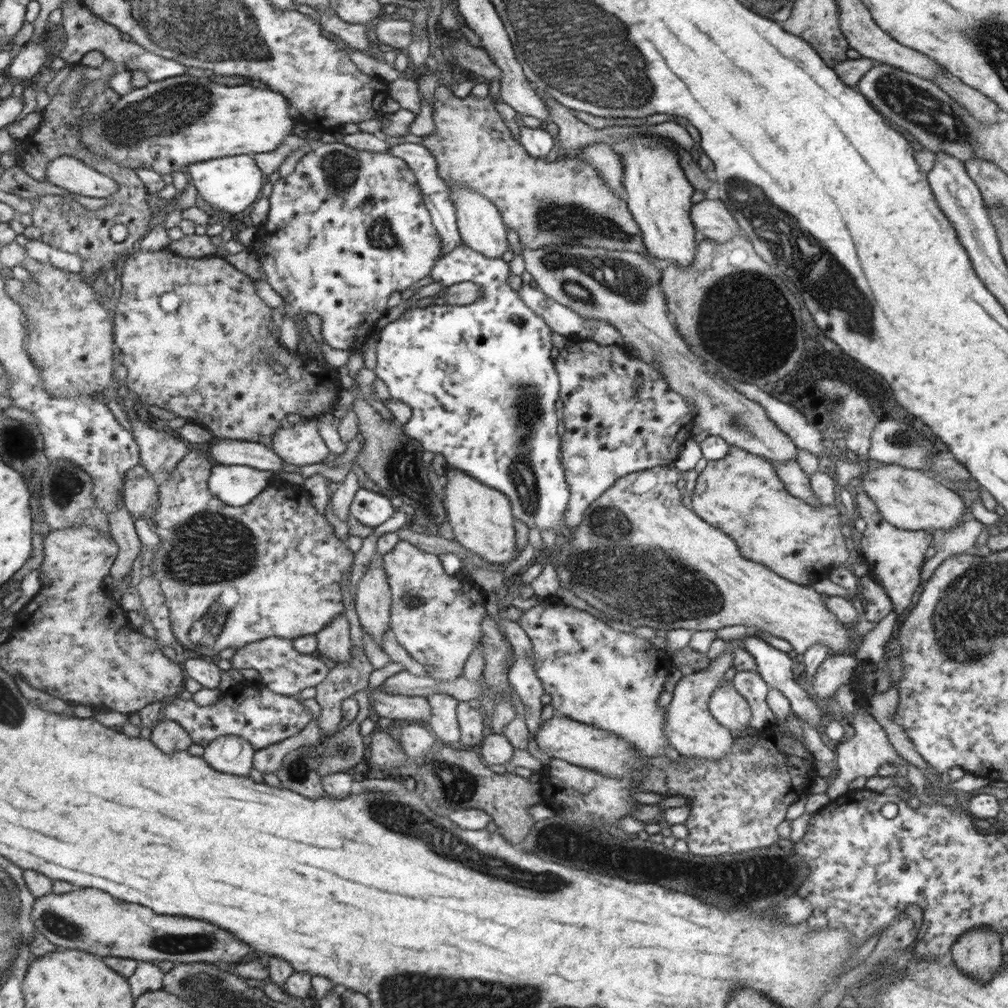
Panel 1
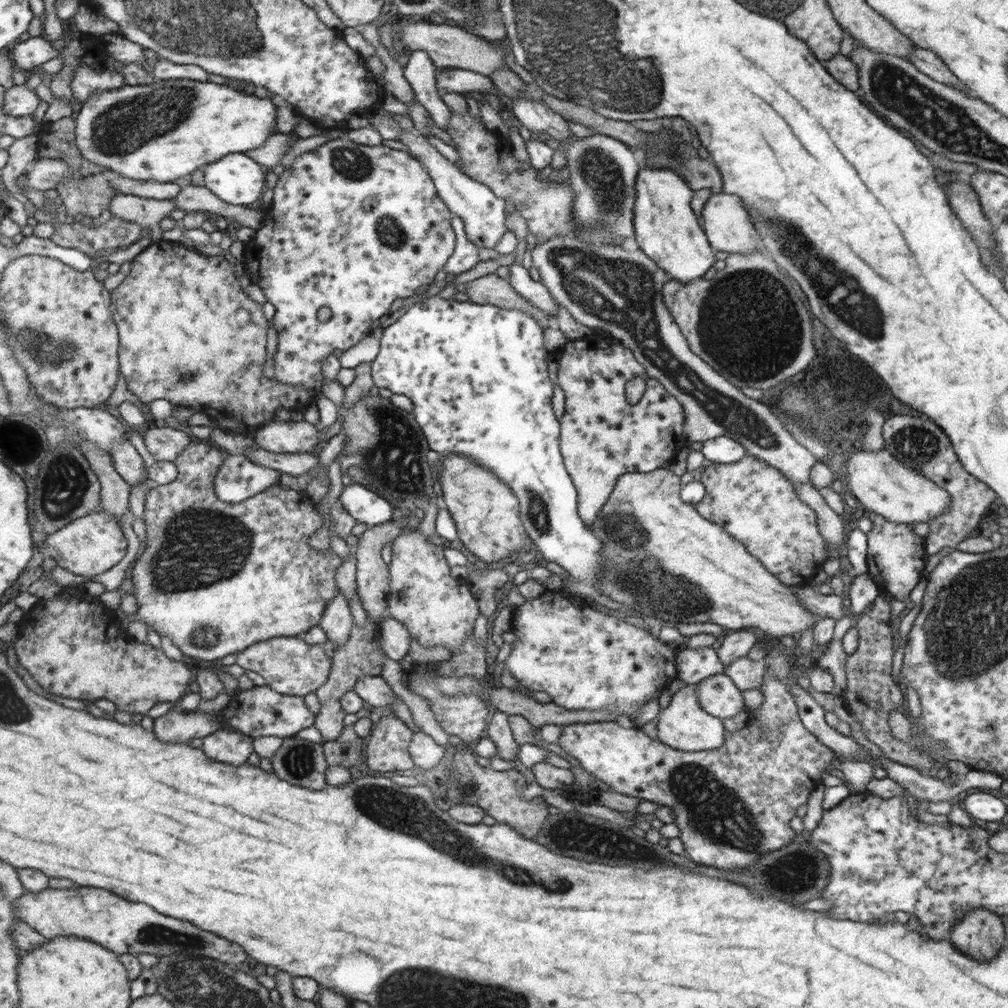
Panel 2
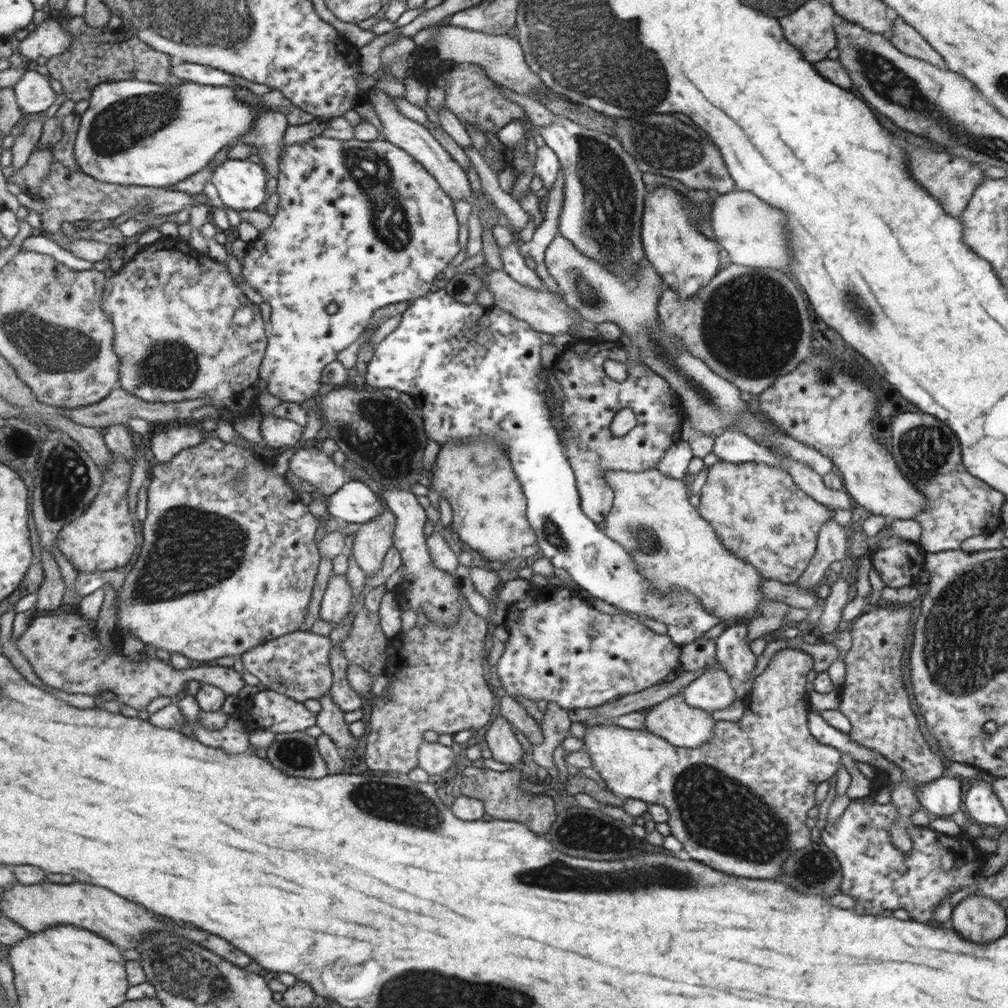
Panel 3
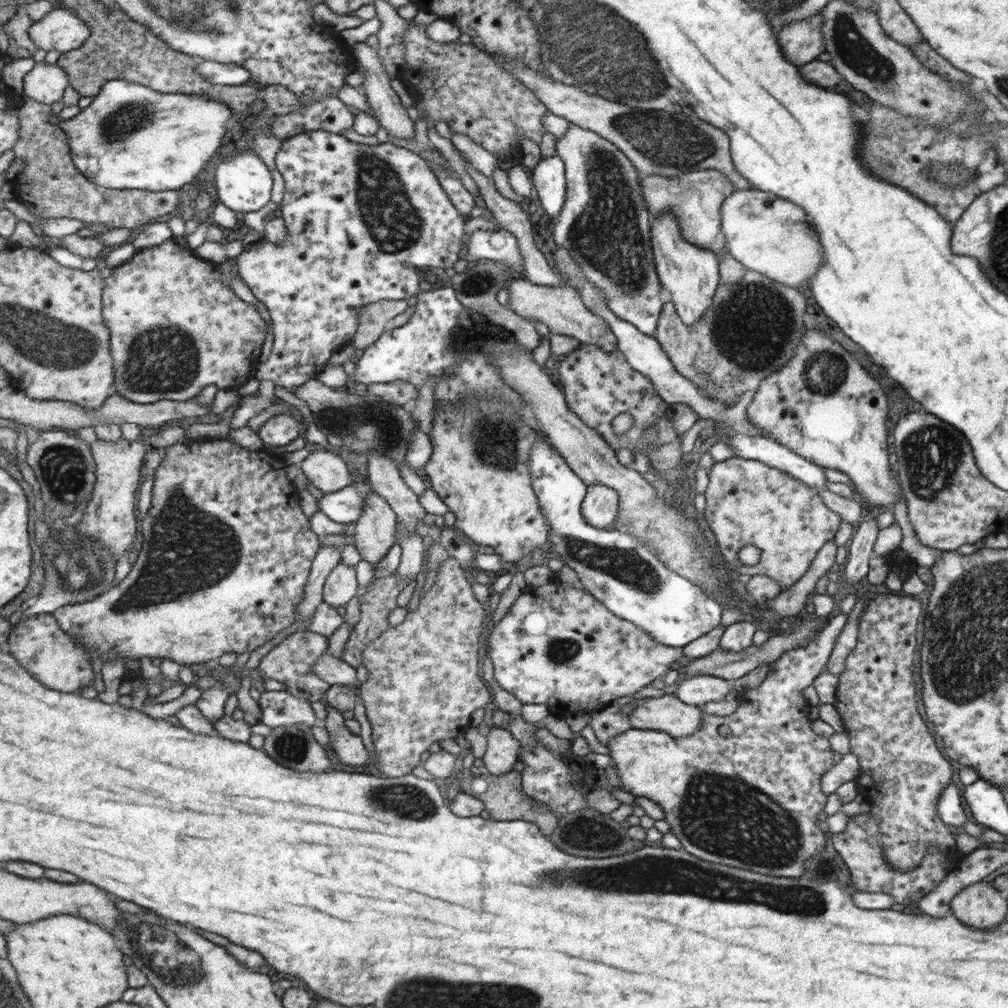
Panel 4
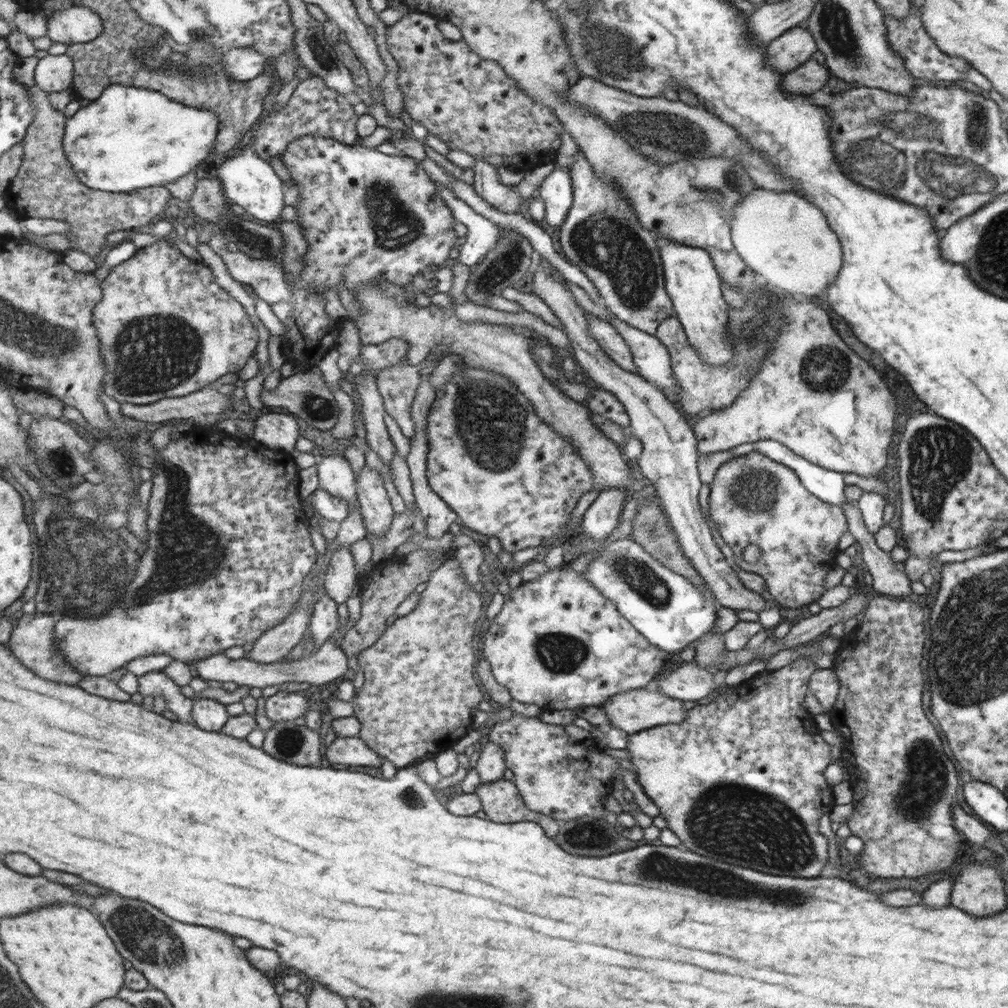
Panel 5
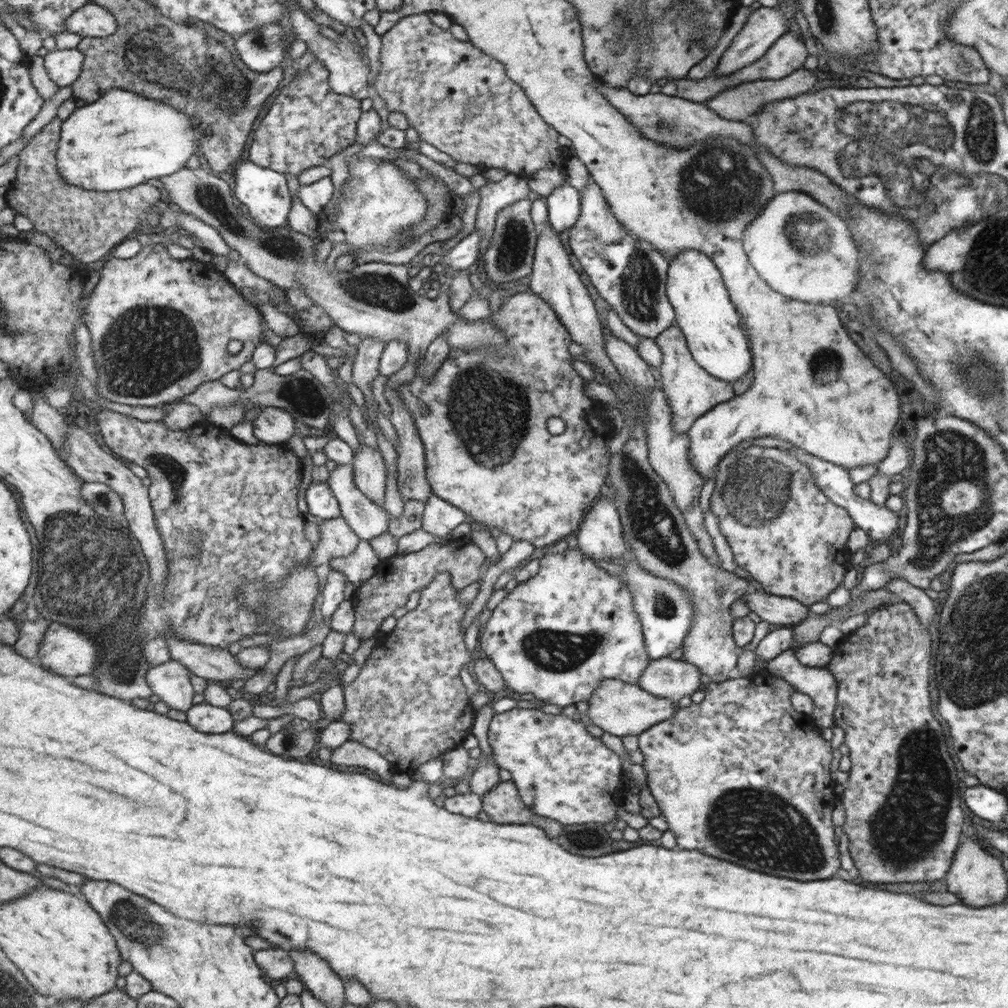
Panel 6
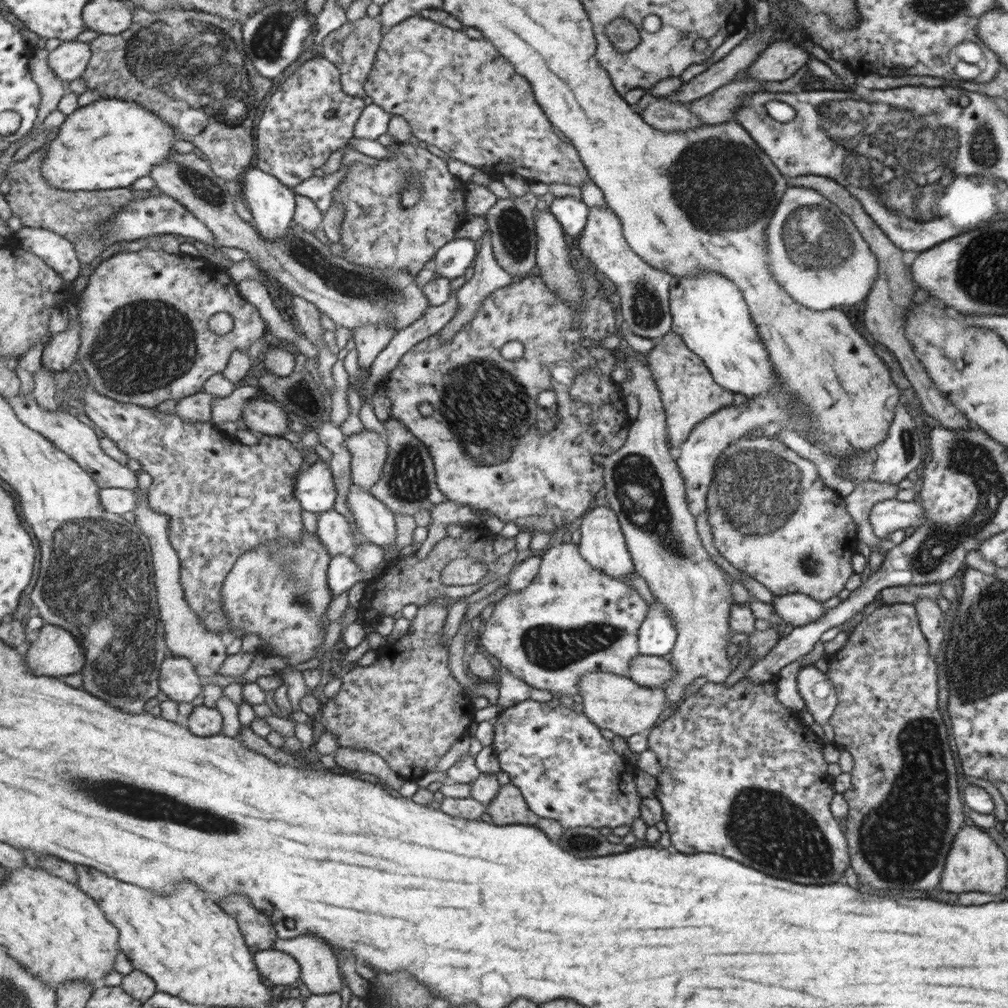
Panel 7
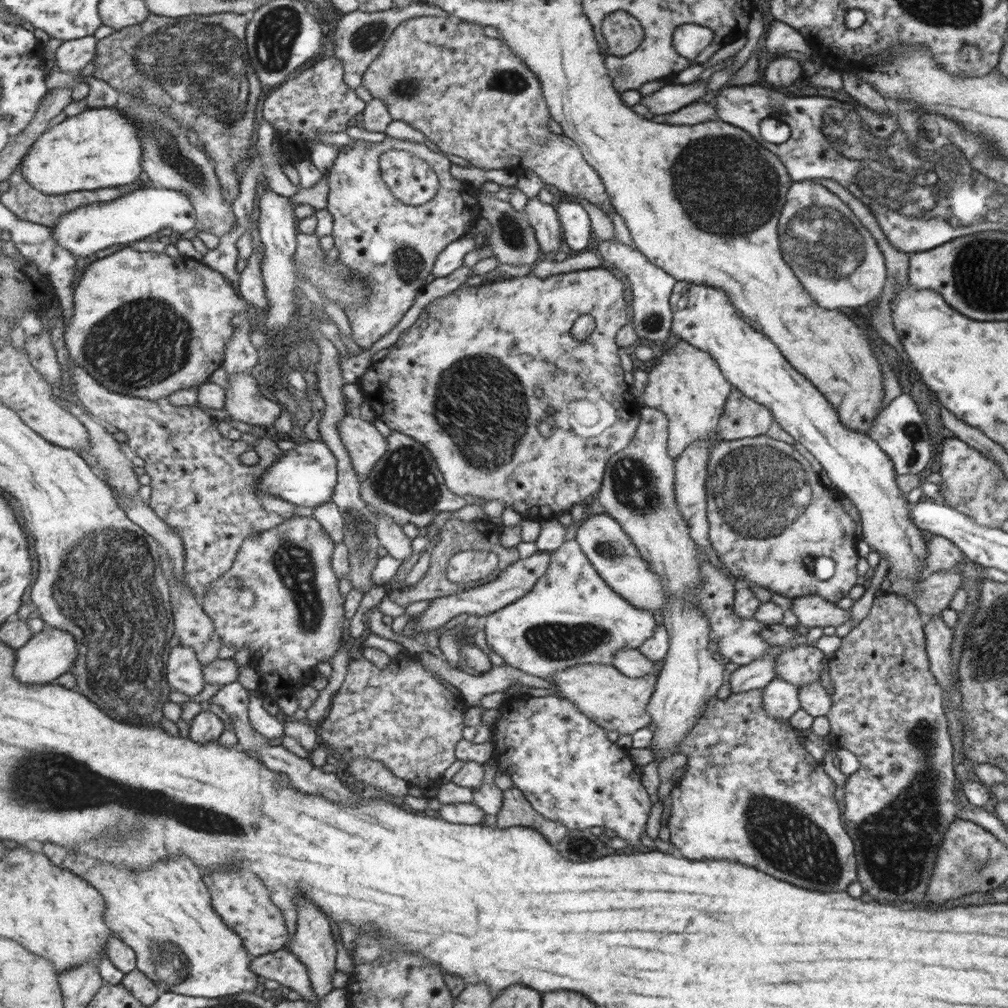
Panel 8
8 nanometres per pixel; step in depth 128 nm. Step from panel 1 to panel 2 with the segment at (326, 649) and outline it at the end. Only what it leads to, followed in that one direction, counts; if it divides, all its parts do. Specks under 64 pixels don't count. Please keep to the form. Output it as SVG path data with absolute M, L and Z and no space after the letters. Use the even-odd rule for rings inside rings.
M338 592L338 595L327 605L320 627L325 631L331 649L337 644L345 644L354 627L353 614L349 608L349 598Z

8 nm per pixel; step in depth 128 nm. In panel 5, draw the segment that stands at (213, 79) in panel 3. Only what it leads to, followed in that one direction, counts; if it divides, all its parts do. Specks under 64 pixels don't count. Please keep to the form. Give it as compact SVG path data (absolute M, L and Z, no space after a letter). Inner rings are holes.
M250 46L233 48L222 58L224 70L235 80L247 82L263 74L267 68L268 58Z

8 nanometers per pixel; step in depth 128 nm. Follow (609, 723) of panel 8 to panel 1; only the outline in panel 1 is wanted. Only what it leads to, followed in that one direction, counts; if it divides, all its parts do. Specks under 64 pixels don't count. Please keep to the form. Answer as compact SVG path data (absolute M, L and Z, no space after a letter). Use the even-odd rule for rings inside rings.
M726 641L725 650L717 658L711 660L706 669L683 673L674 685L671 700L667 705L668 710L665 713L663 736L666 736L667 742L677 750L679 756L717 760L726 756L731 750L731 744L735 742L727 728L719 725L709 709L712 692L718 688L723 673L732 666L730 648L733 644L729 641Z

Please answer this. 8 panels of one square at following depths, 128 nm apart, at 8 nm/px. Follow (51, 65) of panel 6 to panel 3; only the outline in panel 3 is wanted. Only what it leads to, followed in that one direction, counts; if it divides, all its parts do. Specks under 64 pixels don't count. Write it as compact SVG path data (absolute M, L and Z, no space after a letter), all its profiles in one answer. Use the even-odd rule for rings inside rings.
M32 66L14 86L16 102L23 114L27 113L36 116L36 114L49 110L55 104L57 94L51 88L49 78L52 78L50 73L49 77L41 75Z

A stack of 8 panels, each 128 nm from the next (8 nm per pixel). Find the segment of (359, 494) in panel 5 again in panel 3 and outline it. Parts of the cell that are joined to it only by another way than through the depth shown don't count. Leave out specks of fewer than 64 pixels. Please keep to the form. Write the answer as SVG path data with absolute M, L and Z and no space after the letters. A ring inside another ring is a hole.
M387 511L363 523L354 534L353 556L365 577L378 572L387 549L393 546L393 516Z

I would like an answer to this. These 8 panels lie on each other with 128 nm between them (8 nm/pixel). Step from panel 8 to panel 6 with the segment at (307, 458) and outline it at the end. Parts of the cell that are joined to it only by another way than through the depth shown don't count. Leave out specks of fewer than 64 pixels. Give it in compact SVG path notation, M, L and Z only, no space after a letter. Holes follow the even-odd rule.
M328 481L313 483L305 492L308 512L324 520L342 516L340 502L335 498Z

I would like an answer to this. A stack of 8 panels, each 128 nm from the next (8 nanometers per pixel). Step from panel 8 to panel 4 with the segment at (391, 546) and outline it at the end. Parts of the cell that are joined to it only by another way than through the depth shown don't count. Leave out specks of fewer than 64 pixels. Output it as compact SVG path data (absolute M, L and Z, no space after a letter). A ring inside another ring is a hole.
M310 451L300 465L306 478L323 493L334 493L353 484L347 461L329 451Z

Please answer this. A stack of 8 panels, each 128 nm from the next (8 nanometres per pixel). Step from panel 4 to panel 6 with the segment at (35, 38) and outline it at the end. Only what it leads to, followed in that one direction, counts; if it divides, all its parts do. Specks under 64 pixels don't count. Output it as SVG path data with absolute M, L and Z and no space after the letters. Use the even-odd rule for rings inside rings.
M90 2L79 8L66 22L67 33L83 37L97 37L100 40L117 33L119 25L115 15L104 6Z

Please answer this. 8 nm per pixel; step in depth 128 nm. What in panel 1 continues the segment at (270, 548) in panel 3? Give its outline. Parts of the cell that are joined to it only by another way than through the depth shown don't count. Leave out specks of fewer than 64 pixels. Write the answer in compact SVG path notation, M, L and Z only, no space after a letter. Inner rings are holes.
M191 449L191 451L187 452L183 460L177 465L177 468L171 472L171 476L161 483L160 505L152 519L153 523L156 524L156 534L159 536L160 542L153 561L147 568L143 569L143 573L155 575L159 579L170 608L170 619L177 641L187 649L199 653L205 658L217 659L219 652L225 650L225 648L239 650L247 646L247 644L272 636L296 640L301 636L318 634L345 612L341 582L343 582L345 572L350 570L351 563L355 562L355 553L351 552L347 542L335 536L333 526L327 521L325 516L322 516L317 511L311 494L305 489L293 490L293 488L276 488L271 485L243 507L233 507L219 500L211 492L209 485L215 464L217 463L208 454L208 451L202 452Z

